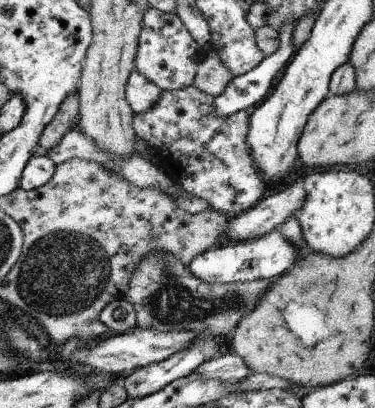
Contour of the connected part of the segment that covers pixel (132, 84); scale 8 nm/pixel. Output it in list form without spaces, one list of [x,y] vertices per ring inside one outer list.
[[[136,69],[128,77],[127,85],[125,86],[128,104],[135,114],[142,114],[152,109],[161,97],[162,91],[159,86],[150,82]]]

